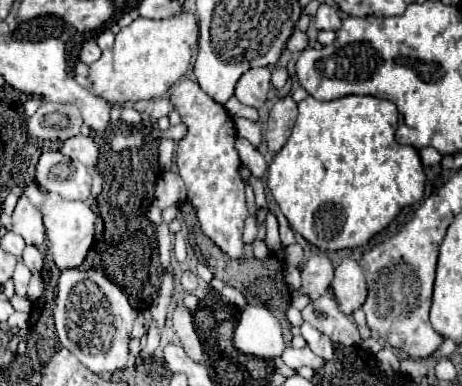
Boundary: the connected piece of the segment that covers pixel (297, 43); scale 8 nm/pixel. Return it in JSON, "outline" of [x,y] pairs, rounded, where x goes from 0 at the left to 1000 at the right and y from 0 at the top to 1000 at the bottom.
{"outline":[[[636,78],[636,88],[623,98],[619,109],[619,130],[628,135],[649,135],[649,130],[662,130],[667,124],[667,93],[654,83],[654,78]]]}

